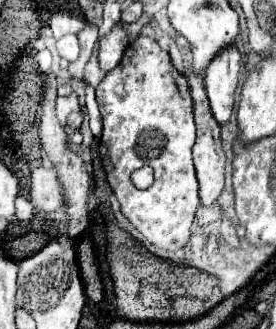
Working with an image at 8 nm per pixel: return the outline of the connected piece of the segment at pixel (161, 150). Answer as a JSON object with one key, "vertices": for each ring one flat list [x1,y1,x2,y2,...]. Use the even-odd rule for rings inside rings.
{"vertices":[[140,35,134,39,120,65,104,77,104,81,96,87,96,101,100,105,104,131,100,139,100,159,108,175,108,183,114,195,120,201,120,209,126,219,158,249,176,251,186,245,190,237,190,225,194,219,194,211,198,207,198,181,192,165,192,145,196,137,194,129,194,113,192,113,192,97,190,87,184,75,172,65,168,51,164,51,154,39],[142,159,146,165,154,169,154,183,148,189,136,189,130,175,134,169,142,167]]}

